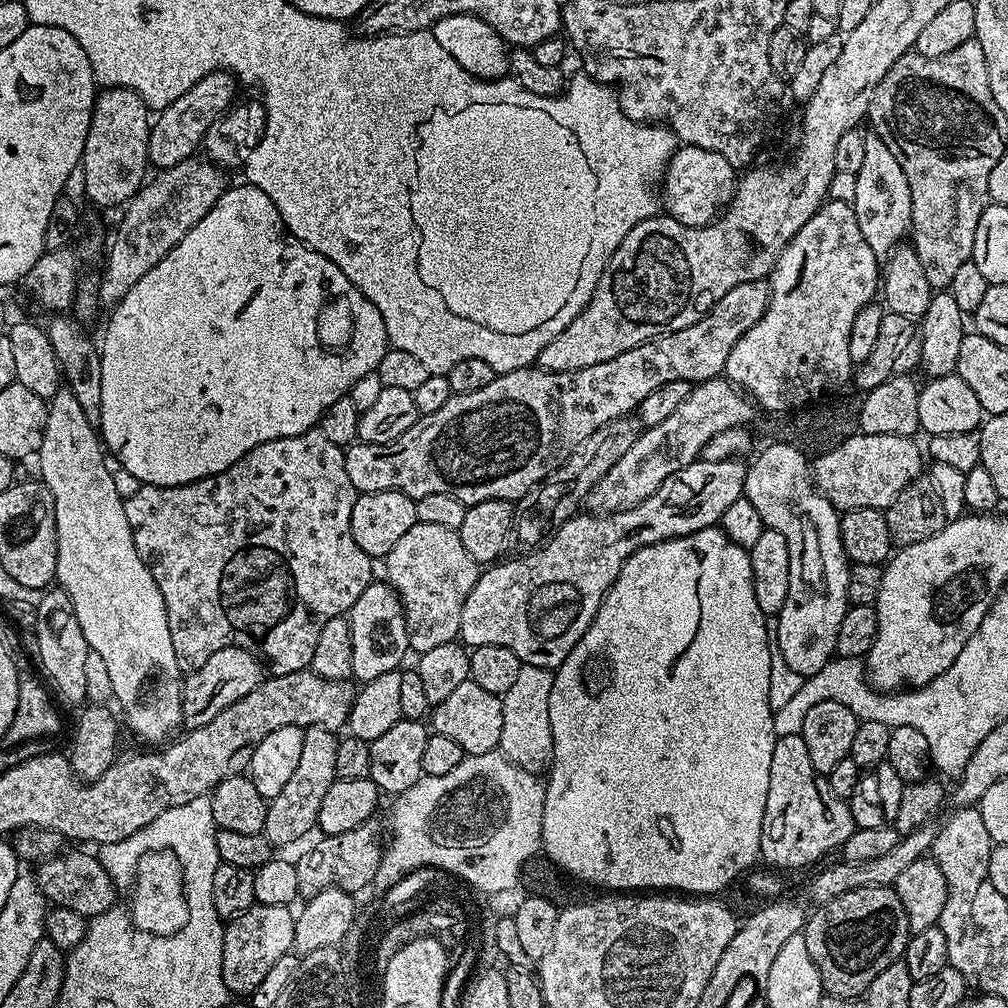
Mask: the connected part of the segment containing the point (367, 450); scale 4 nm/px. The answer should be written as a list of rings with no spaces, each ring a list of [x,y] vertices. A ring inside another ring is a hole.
[[[767,279],[742,282],[738,286],[734,286],[734,290],[722,294],[722,298],[712,307],[712,311],[707,312],[698,322],[694,322],[694,326],[674,330],[665,336],[656,336],[652,340],[646,341],[645,344],[639,344],[630,350],[626,350],[626,354],[618,354],[618,358],[610,358],[610,362],[598,362],[598,366],[586,366],[582,370],[570,370],[569,372],[547,372],[545,368],[529,366],[519,368],[513,372],[497,374],[494,382],[490,382],[490,386],[482,386],[482,390],[474,390],[474,394],[452,395],[446,402],[446,406],[434,410],[434,414],[416,420],[414,426],[410,426],[410,430],[406,430],[406,434],[402,434],[402,438],[394,438],[394,442],[386,442],[385,444],[362,444],[357,442],[348,445],[344,453],[346,474],[349,476],[352,485],[356,487],[357,493],[398,490],[415,501],[426,498],[426,494],[454,494],[454,498],[458,498],[466,506],[486,502],[487,500],[518,502],[527,492],[532,491],[537,484],[544,483],[555,468],[562,467],[570,458],[570,454],[574,454],[576,447],[587,436],[594,434],[594,430],[606,426],[606,422],[614,422],[623,416],[633,415],[639,409],[642,398],[646,398],[646,394],[652,393],[653,390],[658,390],[658,386],[666,386],[666,382],[671,380],[685,380],[688,384],[695,386],[701,384],[703,380],[717,379],[723,373],[726,358],[730,358],[730,350],[734,350],[734,342],[738,342],[738,338],[742,338],[742,334],[746,334],[746,330],[750,330],[750,326],[754,326],[754,322],[758,322],[758,318],[762,318],[762,314],[766,314],[766,306],[772,297],[768,286],[769,281]]]

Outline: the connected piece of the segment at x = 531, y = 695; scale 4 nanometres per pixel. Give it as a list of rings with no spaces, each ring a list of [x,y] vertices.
[[[521,664],[518,679],[502,697],[502,738],[499,751],[522,770],[544,774],[554,762],[554,734],[550,730],[550,686],[553,673],[546,668]]]

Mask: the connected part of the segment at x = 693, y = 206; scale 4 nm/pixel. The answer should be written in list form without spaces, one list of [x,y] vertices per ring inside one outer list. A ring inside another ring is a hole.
[[[693,144],[677,147],[664,170],[662,181],[662,208],[686,226],[701,228],[712,223],[727,208],[736,194],[738,172],[733,164],[726,162],[722,154],[699,148]]]

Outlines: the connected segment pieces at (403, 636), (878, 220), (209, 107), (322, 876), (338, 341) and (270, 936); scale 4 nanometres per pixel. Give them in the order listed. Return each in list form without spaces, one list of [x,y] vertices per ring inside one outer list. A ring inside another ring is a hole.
[[[373,582],[358,594],[358,600],[346,614],[351,628],[352,676],[360,682],[373,681],[381,674],[397,671],[405,654],[409,653],[408,631],[401,618],[403,608],[396,589],[387,582]]]
[[[868,134],[862,167],[855,175],[855,195],[851,206],[858,218],[858,230],[862,230],[862,238],[866,238],[876,257],[887,258],[901,247],[903,240],[900,239],[903,236],[905,239],[912,231],[912,203],[906,174],[902,174],[902,166],[898,166],[898,158],[890,154],[886,142]]]
[[[211,72],[201,78],[182,98],[174,98],[170,106],[159,109],[160,116],[148,129],[148,162],[153,169],[163,170],[197,155],[203,145],[206,130],[234,103],[234,77],[231,72]]]
[[[363,824],[346,834],[324,836],[309,852],[295,857],[298,870],[298,890],[300,896],[307,898],[318,894],[324,888],[341,888],[344,892],[359,894],[367,884],[371,885],[376,878],[376,843],[373,843],[373,830]]]
[[[241,182],[237,188],[232,188],[232,186],[225,187],[216,205],[208,211],[207,219],[198,222],[190,230],[186,230],[182,242],[178,242],[178,246],[174,246],[166,254],[166,258],[162,258],[162,262],[158,262],[158,266],[146,270],[146,274],[142,274],[142,278],[138,278],[138,282],[134,282],[134,286],[130,286],[130,290],[111,309],[111,312],[112,317],[109,318],[108,325],[104,328],[104,341],[99,341],[98,344],[100,361],[102,362],[102,408],[98,435],[103,447],[110,453],[111,459],[113,456],[117,460],[115,463],[119,467],[125,468],[130,474],[134,474],[134,478],[138,478],[141,485],[153,484],[154,486],[162,486],[163,488],[182,486],[183,484],[189,484],[208,476],[204,473],[204,414],[218,426],[218,436],[230,446],[230,452],[237,458],[242,458],[242,454],[254,450],[254,446],[262,446],[262,442],[270,442],[278,438],[290,438],[303,432],[313,431],[319,425],[326,406],[331,406],[333,402],[338,402],[338,398],[349,395],[354,382],[358,382],[358,378],[366,378],[373,375],[377,366],[382,362],[384,354],[388,352],[390,347],[388,335],[384,332],[386,330],[386,322],[382,322],[382,314],[378,314],[375,306],[361,294],[360,288],[354,286],[354,282],[350,282],[350,278],[346,278],[346,274],[342,274],[342,270],[338,270],[338,266],[334,266],[334,262],[330,262],[328,256],[318,254],[312,248],[305,248],[304,243],[284,225],[282,214],[276,209],[274,202],[270,202],[270,198],[266,198],[266,194],[262,194],[262,190],[258,190],[255,186],[247,182]],[[204,346],[210,346],[210,352],[206,356],[204,356]]]
[[[253,904],[250,910],[224,924],[222,942],[222,982],[226,982],[233,997],[251,997],[254,986],[278,962],[278,958],[293,951],[296,917],[289,906],[266,906]]]

